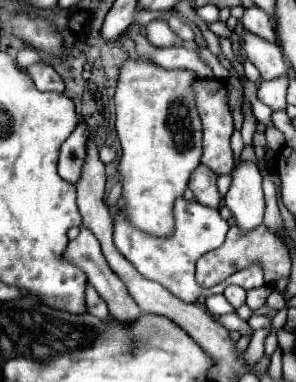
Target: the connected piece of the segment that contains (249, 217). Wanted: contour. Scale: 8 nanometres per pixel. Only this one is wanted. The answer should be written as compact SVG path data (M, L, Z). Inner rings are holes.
M240 160L230 176L232 184L224 196L224 204L232 210L234 220L240 228L252 230L252 226L260 226L264 220L262 174L254 162Z

